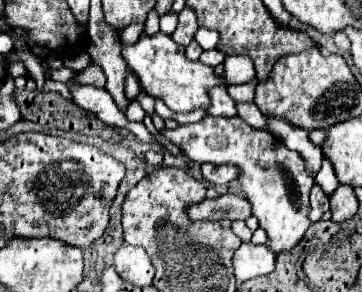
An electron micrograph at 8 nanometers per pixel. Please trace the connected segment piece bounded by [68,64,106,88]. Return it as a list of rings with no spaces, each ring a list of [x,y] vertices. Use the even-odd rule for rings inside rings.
[[[90,64],[88,68],[84,68],[82,72],[78,72],[68,84],[92,84],[98,88],[104,88],[106,84],[106,76],[102,72],[102,68],[98,64]]]

